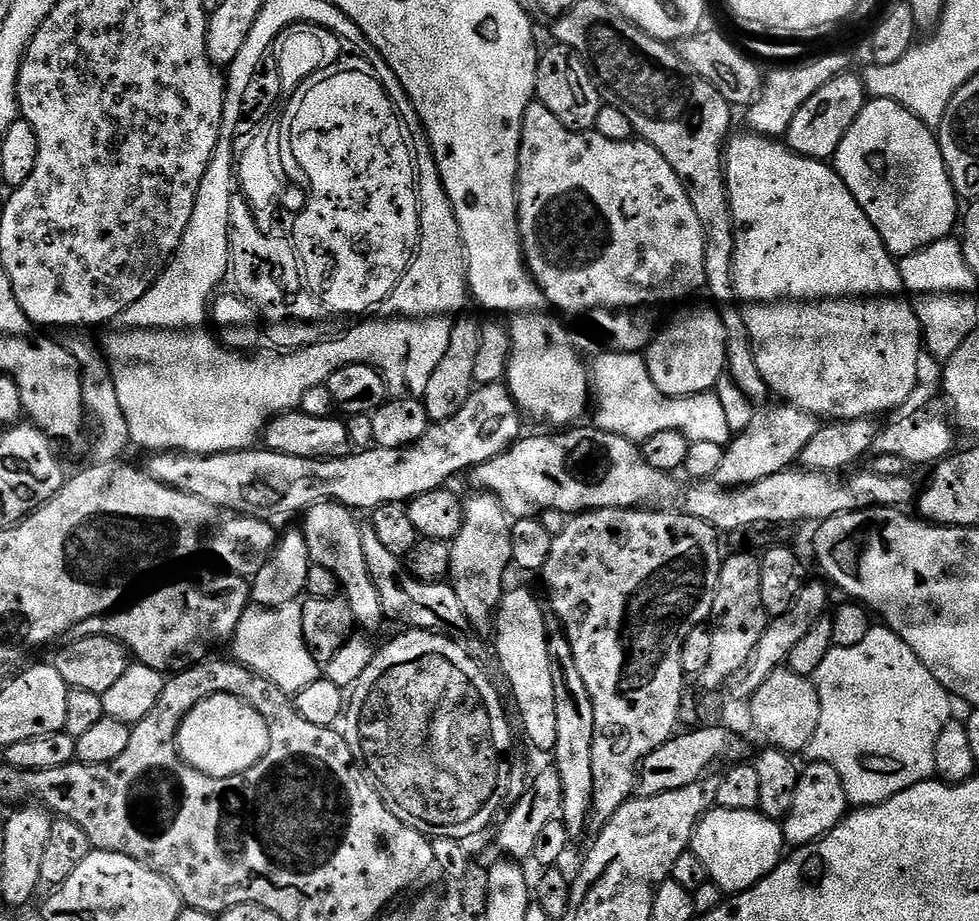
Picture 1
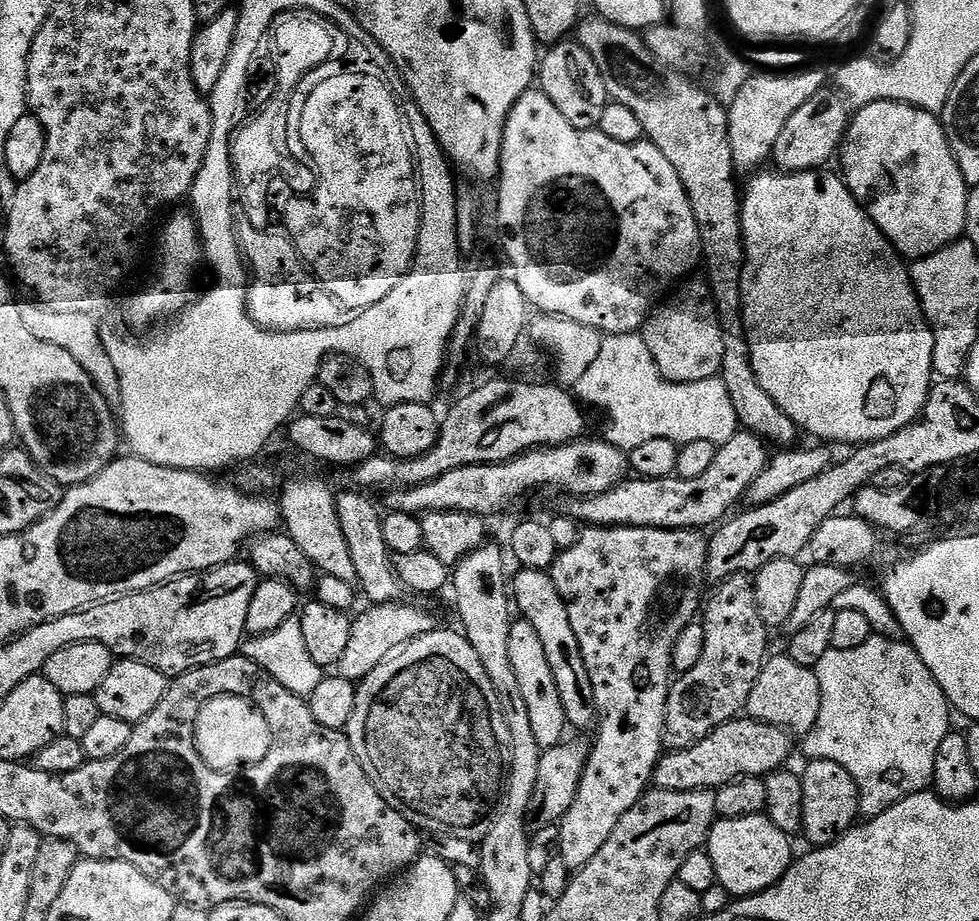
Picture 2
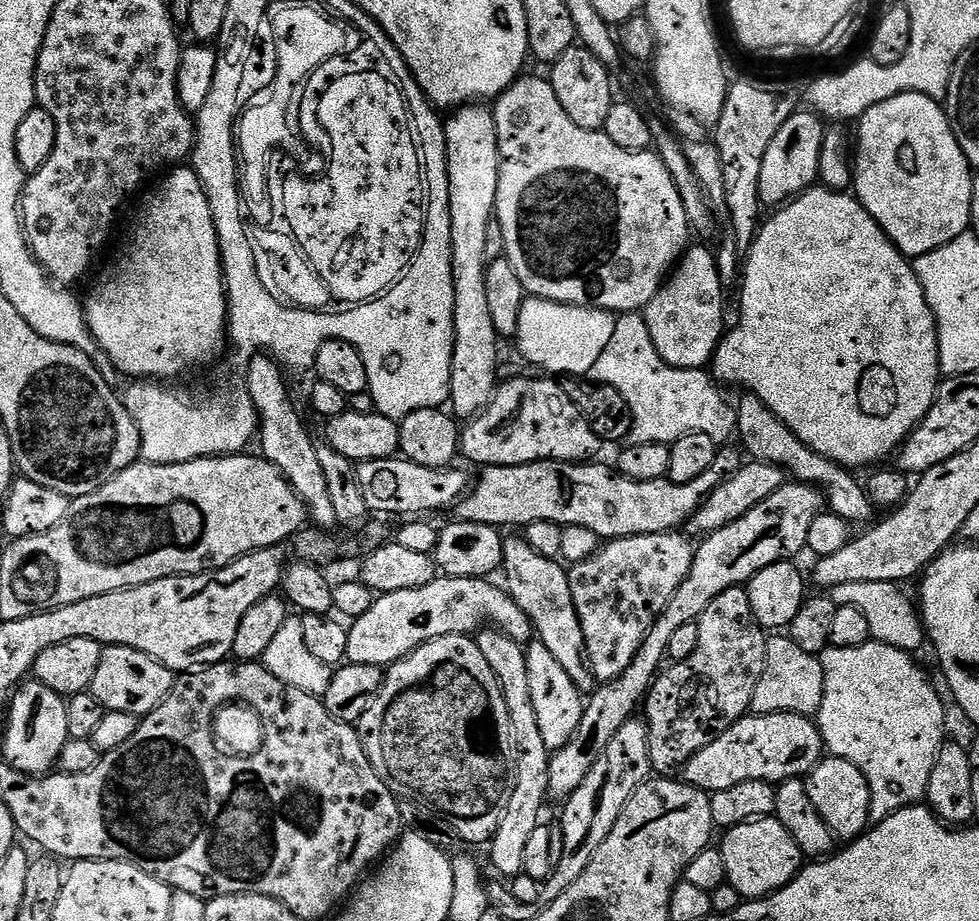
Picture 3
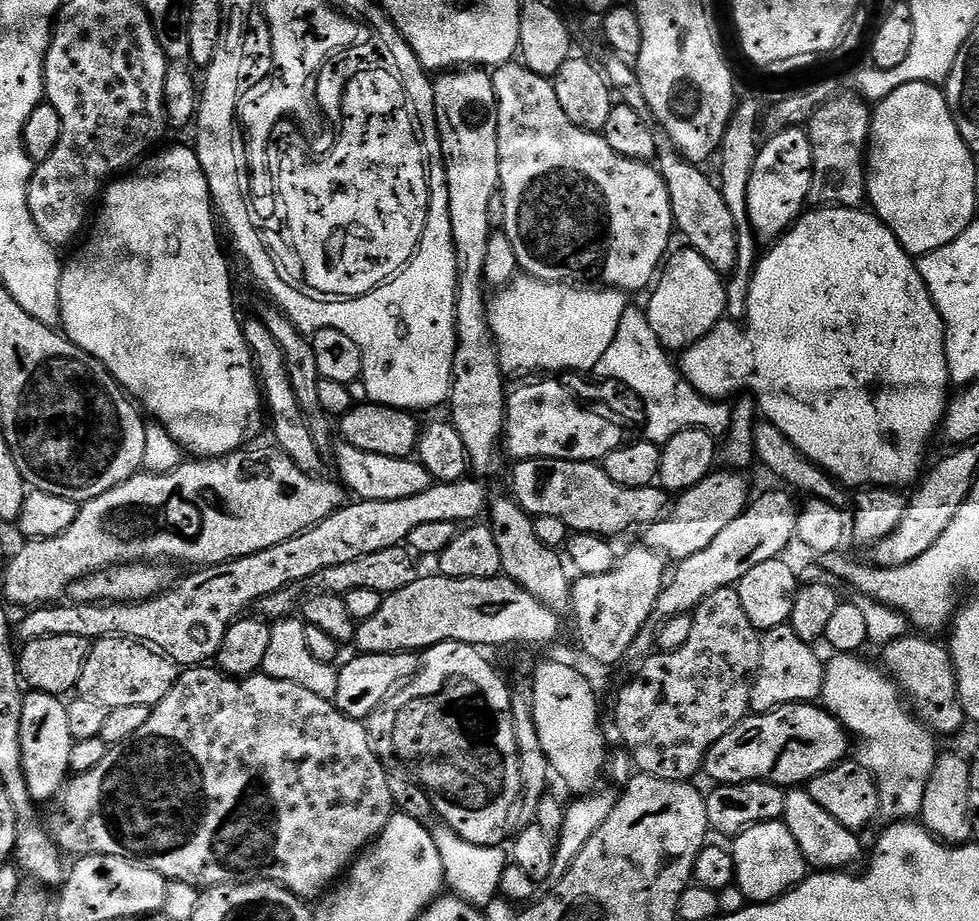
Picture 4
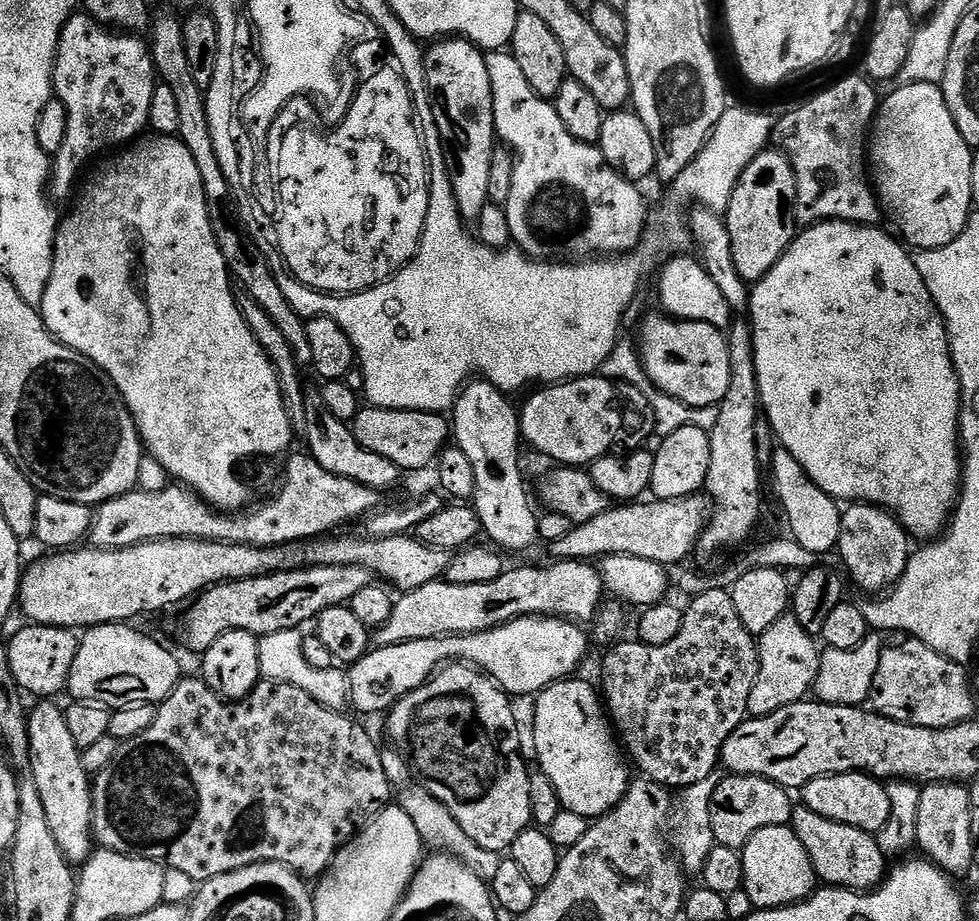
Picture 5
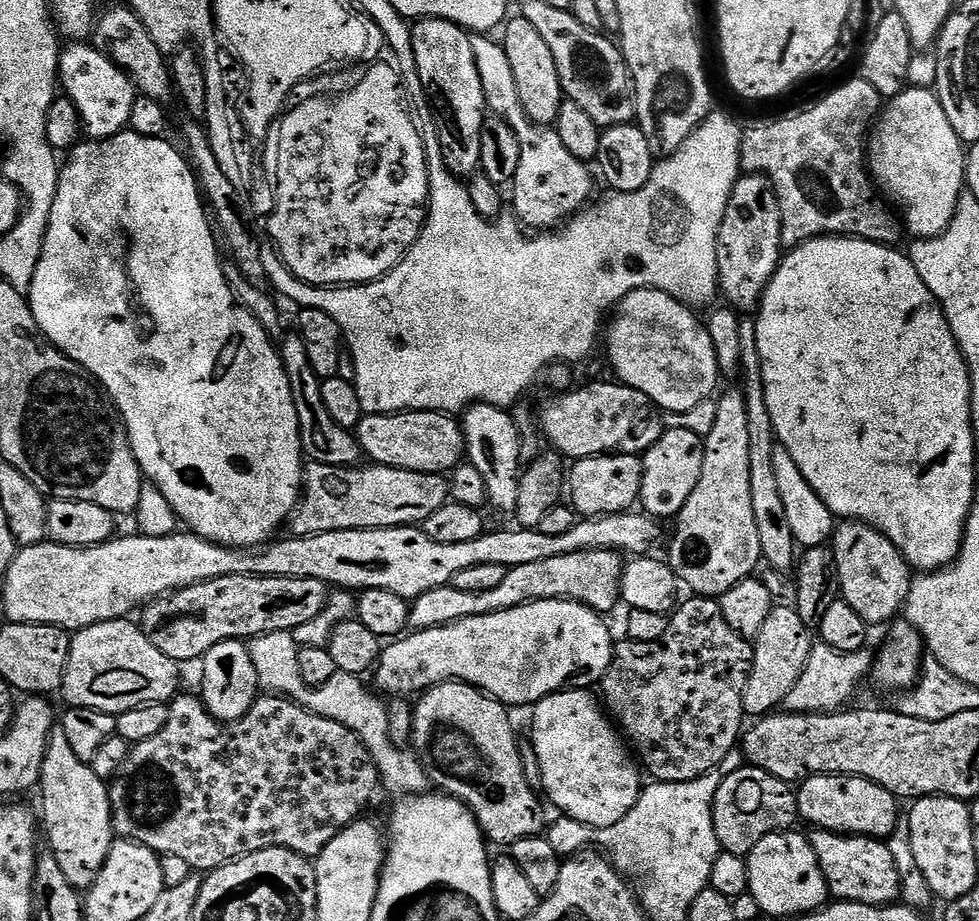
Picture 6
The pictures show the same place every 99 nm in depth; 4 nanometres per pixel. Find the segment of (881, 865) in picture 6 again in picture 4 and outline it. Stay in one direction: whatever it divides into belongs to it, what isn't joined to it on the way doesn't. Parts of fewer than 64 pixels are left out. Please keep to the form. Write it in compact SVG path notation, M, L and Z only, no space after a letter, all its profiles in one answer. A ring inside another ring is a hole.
M792 786L784 794L784 814L782 823L794 834L794 842L802 850L805 860L816 870L848 870L860 860L864 848L860 845L861 837L851 832L842 822L834 822L814 798L810 798L807 787Z

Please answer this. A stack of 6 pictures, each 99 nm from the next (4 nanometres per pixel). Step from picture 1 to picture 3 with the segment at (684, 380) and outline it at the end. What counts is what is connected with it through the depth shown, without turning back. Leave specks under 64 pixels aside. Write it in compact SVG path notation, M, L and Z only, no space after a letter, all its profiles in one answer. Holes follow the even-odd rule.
M689 247L654 298L642 310L658 354L676 368L703 369L725 335L724 292L713 249Z

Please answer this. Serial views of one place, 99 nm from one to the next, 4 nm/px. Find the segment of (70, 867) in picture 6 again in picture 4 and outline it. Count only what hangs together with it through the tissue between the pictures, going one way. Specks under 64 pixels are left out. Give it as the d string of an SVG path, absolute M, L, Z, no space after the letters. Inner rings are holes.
M29 691L22 702L22 770L33 800L55 801L70 779L70 750L74 743L66 719L67 703L59 696Z

